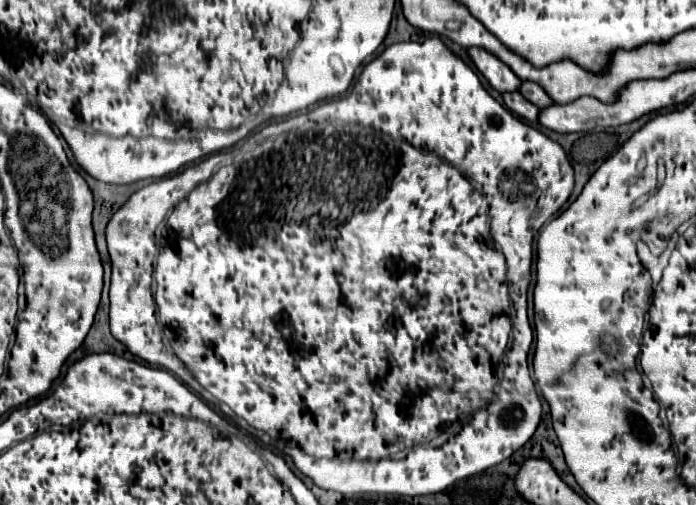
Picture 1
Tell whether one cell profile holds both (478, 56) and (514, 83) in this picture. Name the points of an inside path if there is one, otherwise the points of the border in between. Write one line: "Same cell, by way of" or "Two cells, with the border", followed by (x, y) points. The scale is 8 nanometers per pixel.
Same cell, by way of (487, 61), (497, 83)

